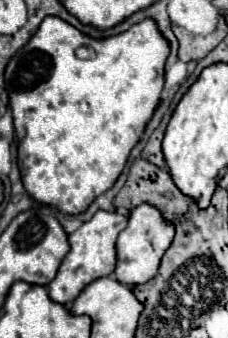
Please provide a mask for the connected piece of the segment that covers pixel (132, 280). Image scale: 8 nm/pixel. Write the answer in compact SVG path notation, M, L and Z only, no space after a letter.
M150 204L136 206L128 216L128 226L118 234L116 240L116 256L118 256L114 268L116 280L122 282L124 286L134 286L154 278L172 238L174 238L174 224L168 224L154 206Z

